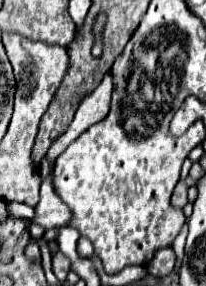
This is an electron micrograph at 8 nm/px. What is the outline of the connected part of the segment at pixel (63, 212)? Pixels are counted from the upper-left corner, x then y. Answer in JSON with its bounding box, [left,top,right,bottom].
[31,167,69,230]

